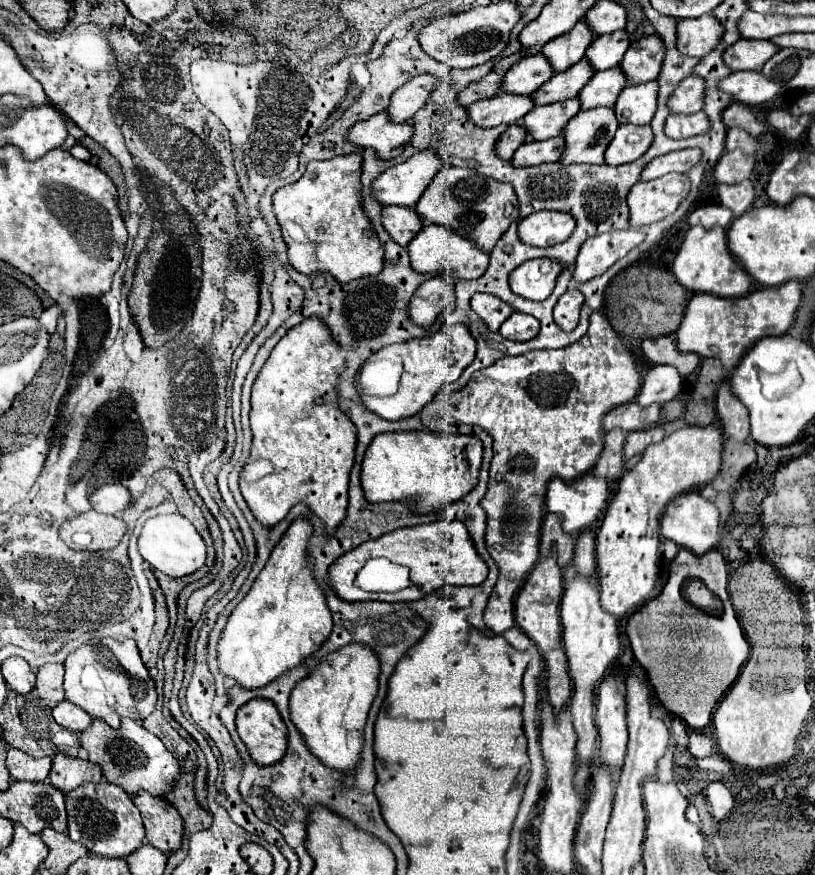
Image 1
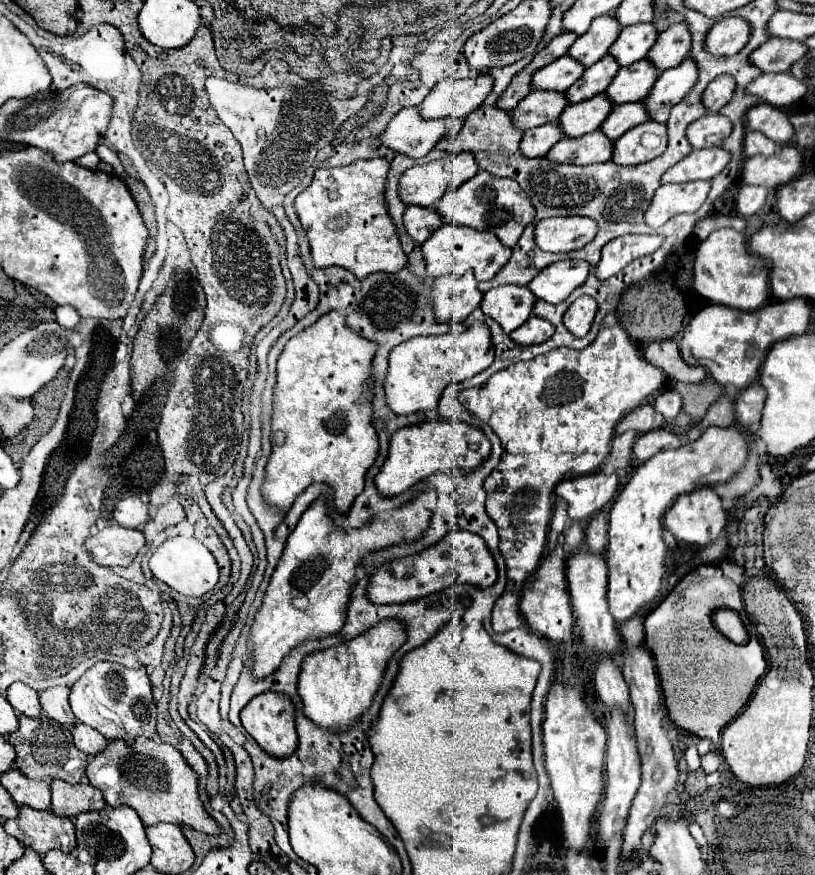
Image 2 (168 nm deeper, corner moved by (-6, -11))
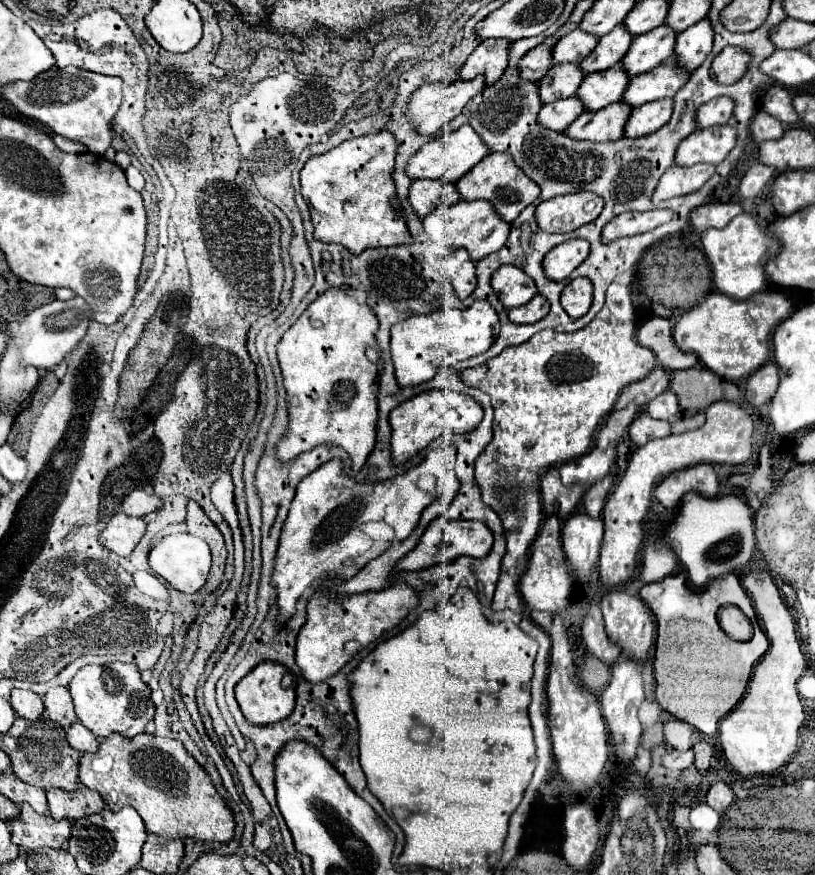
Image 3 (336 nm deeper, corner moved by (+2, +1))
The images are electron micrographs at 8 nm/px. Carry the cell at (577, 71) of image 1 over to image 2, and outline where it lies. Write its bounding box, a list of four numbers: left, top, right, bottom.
[564,55,620,105]

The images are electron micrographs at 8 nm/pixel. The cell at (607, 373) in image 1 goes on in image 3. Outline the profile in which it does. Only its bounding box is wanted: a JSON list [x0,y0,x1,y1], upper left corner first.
[460,283,656,611]

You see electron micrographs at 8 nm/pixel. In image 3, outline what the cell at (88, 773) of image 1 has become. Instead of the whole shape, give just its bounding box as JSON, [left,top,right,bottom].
[48,787,104,819]

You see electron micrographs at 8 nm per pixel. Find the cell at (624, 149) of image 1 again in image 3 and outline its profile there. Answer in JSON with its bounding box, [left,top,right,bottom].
[624,97,674,139]

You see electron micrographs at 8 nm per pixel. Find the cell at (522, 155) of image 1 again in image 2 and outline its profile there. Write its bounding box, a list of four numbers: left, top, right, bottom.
[546,131,612,165]

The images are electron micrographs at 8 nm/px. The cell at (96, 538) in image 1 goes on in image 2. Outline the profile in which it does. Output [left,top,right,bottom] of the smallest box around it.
[84,521,144,567]

